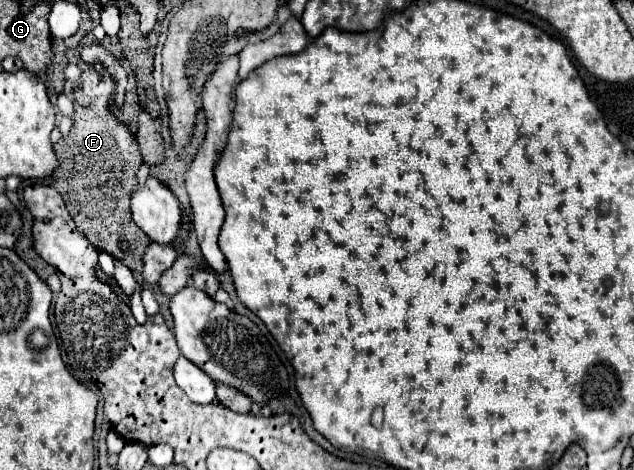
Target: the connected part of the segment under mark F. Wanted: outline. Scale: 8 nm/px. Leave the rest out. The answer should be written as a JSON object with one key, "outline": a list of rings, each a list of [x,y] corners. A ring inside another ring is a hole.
{"outline":[[[110,84],[108,88],[94,88],[94,100],[90,100],[86,106],[74,100],[76,114],[72,130],[66,138],[54,144],[54,150],[60,158],[60,168],[54,176],[40,182],[54,186],[62,194],[72,220],[98,250],[122,260],[132,272],[140,272],[142,254],[150,246],[150,238],[146,238],[146,234],[132,220],[130,194],[134,192],[134,186],[138,186],[136,172],[142,164],[142,156],[132,132],[110,114],[110,92]],[[120,234],[124,234],[130,242],[128,256],[124,256],[118,248]]]}

